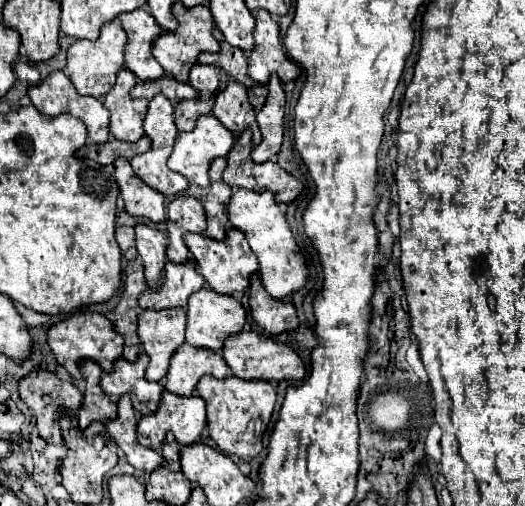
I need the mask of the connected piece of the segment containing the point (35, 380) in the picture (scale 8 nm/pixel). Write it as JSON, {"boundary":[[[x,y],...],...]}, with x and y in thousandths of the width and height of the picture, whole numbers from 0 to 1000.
{"boundary":[[[88,731],[53,739],[50,747],[42,747],[42,755],[34,755],[34,771],[38,771],[38,787],[69,818],[69,842],[72,842],[76,862],[95,877],[122,877],[118,850],[114,850],[118,814],[122,810],[149,810],[156,802],[156,775],[141,759],[114,751],[107,739],[88,735]]]}

